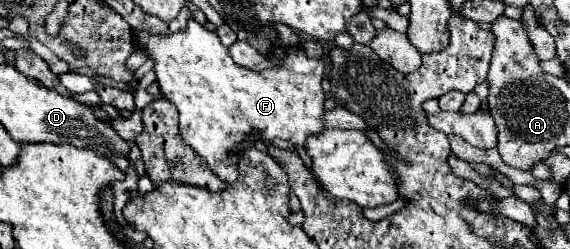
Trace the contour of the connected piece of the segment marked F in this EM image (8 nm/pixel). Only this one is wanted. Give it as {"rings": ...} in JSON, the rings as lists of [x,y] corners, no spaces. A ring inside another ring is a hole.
{"rings":[[[189,20],[185,32],[169,36],[149,36],[135,32],[135,44],[147,50],[155,62],[157,84],[163,96],[179,110],[179,130],[183,140],[209,164],[209,168],[227,184],[237,180],[239,144],[251,140],[269,144],[271,140],[287,140],[295,148],[303,148],[309,136],[321,134],[325,116],[325,90],[321,86],[325,64],[307,58],[305,52],[287,50],[283,66],[255,72],[237,66],[227,54],[227,46],[205,26]]]}

